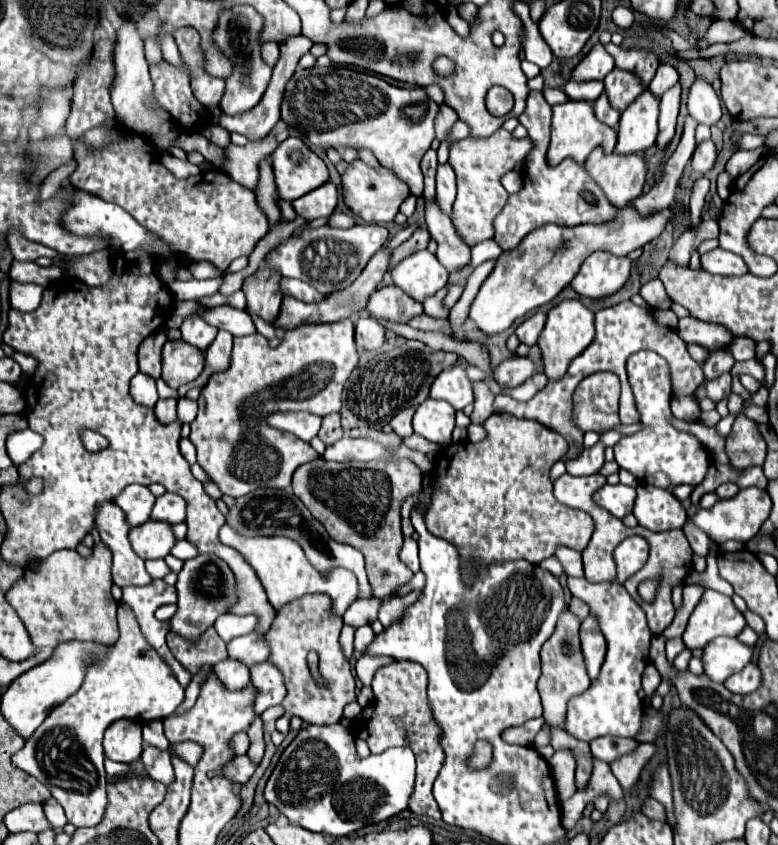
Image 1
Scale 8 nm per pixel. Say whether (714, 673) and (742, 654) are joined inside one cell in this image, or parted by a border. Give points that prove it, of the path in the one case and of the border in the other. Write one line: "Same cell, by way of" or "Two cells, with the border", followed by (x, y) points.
Same cell, by way of (727, 658)

